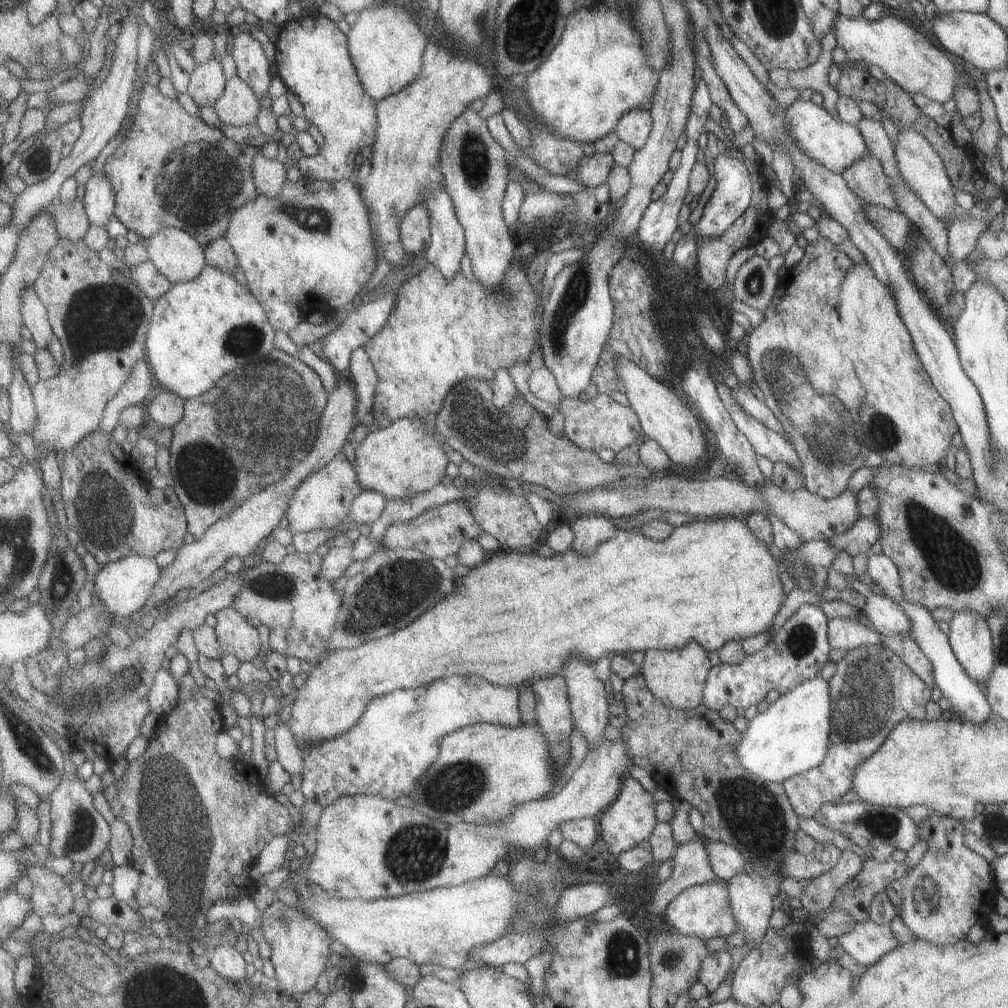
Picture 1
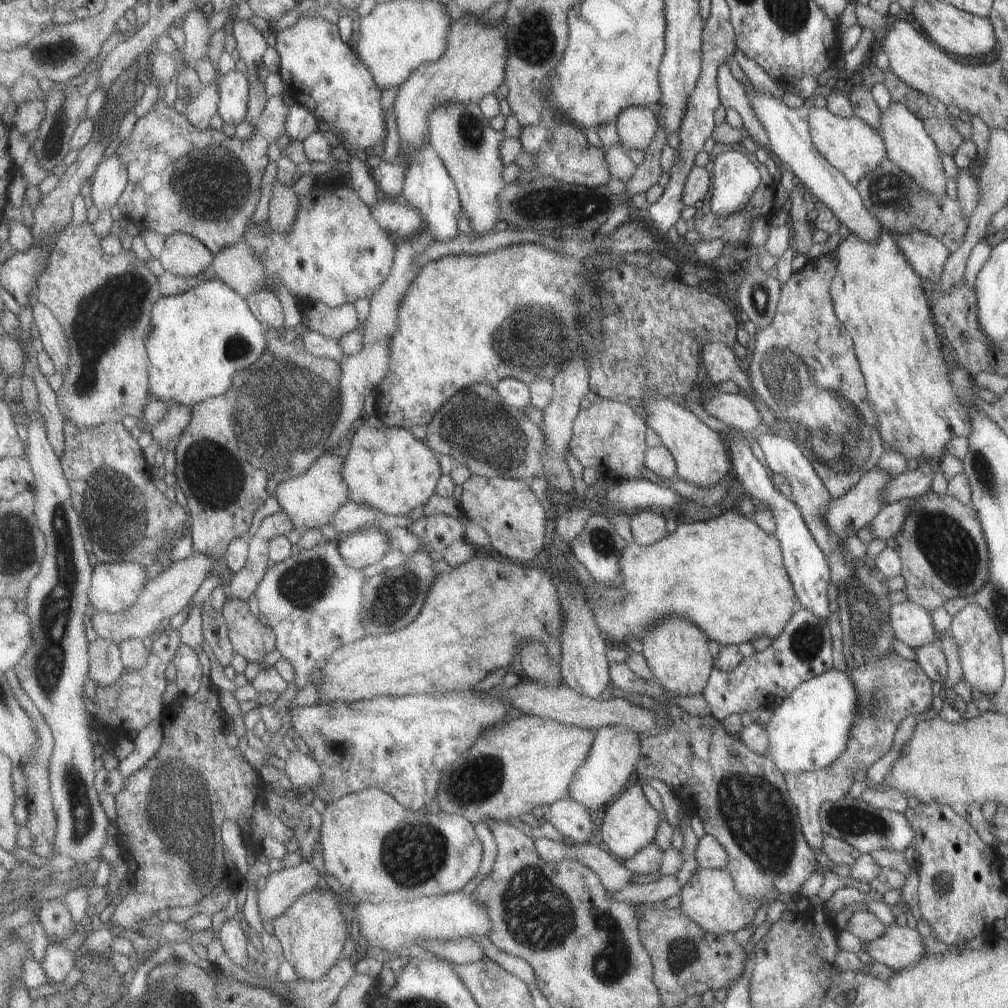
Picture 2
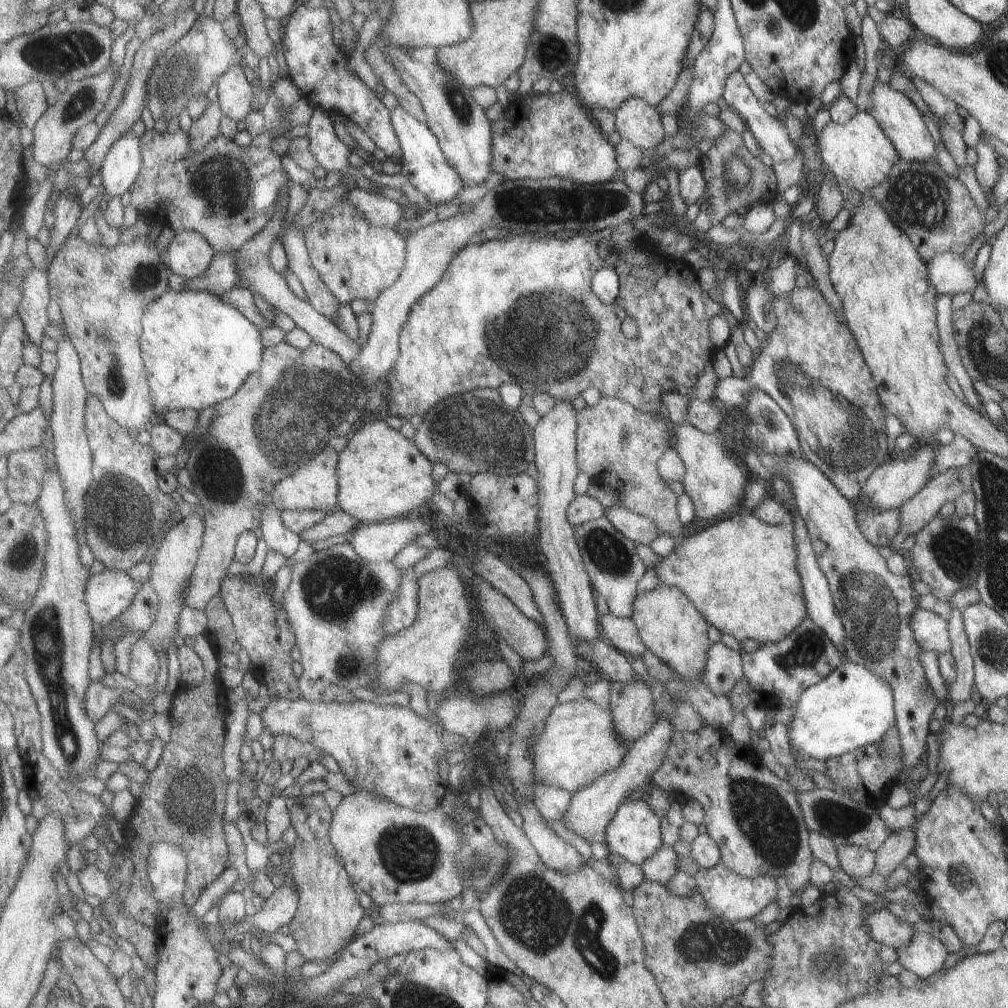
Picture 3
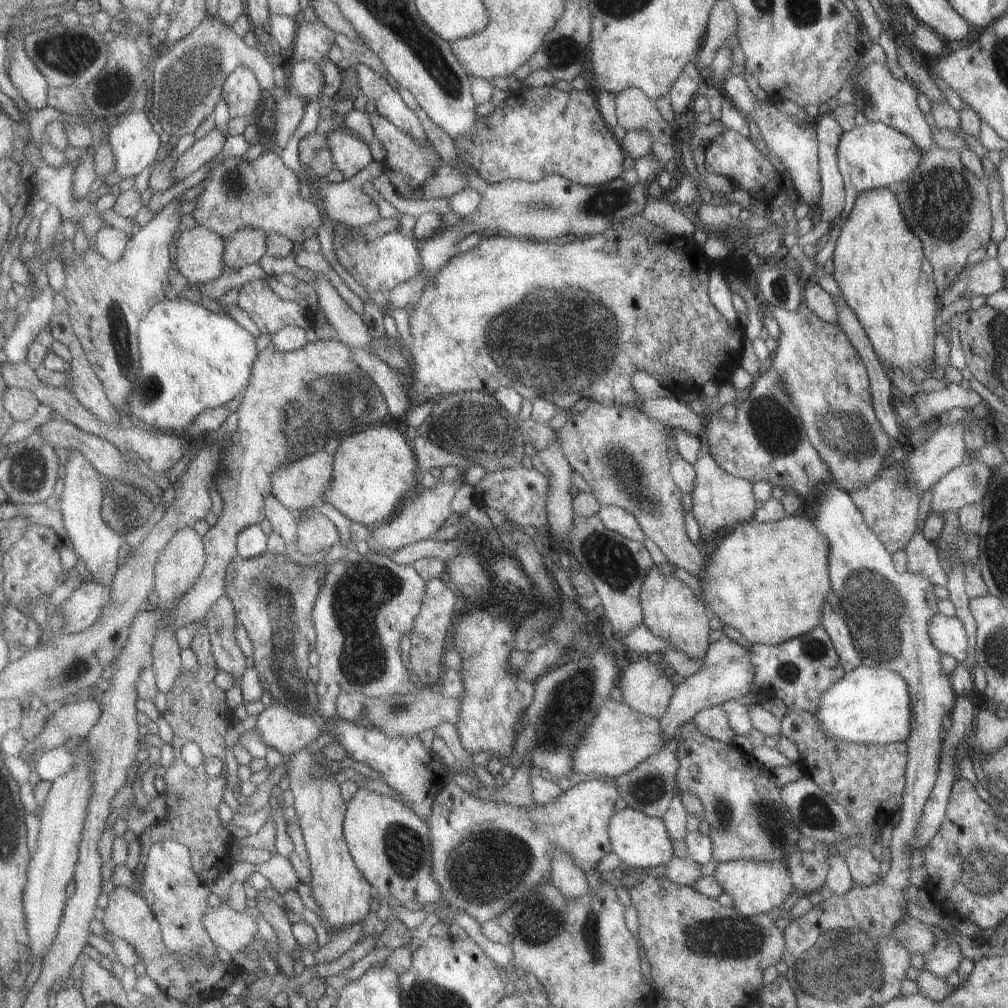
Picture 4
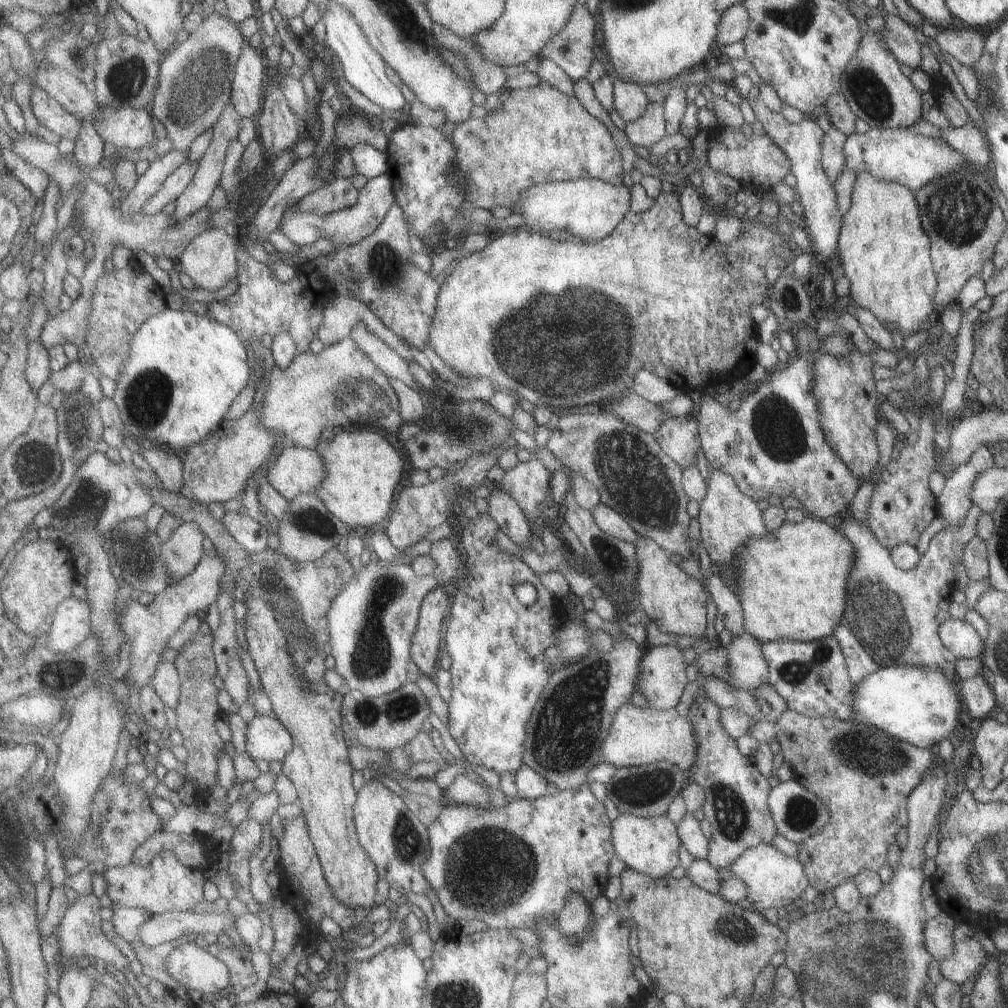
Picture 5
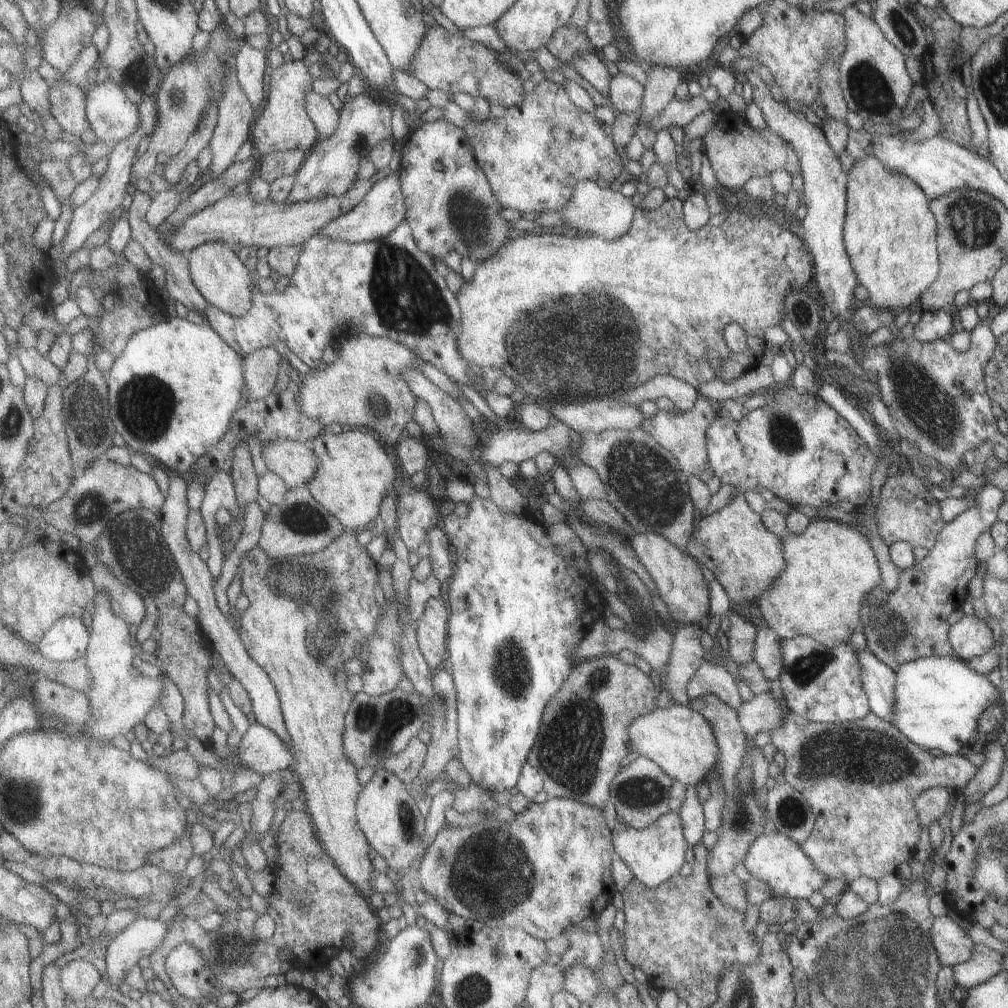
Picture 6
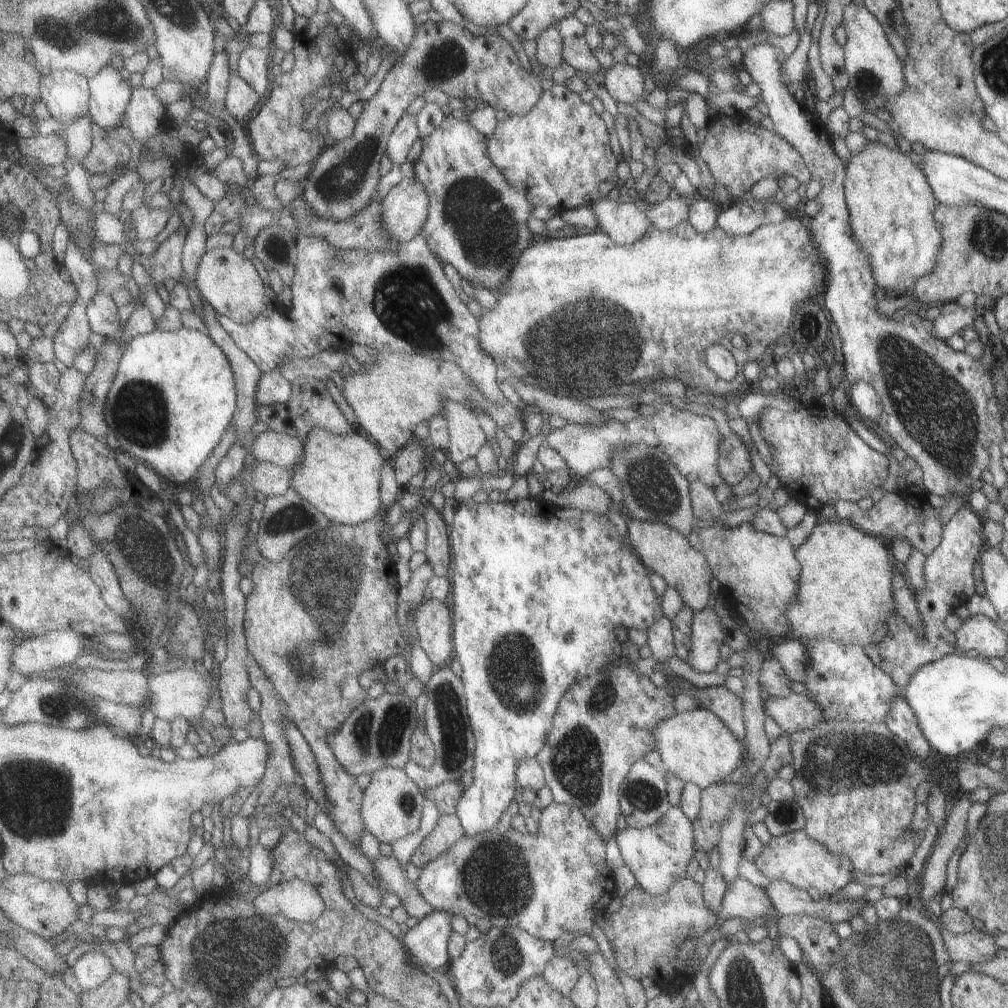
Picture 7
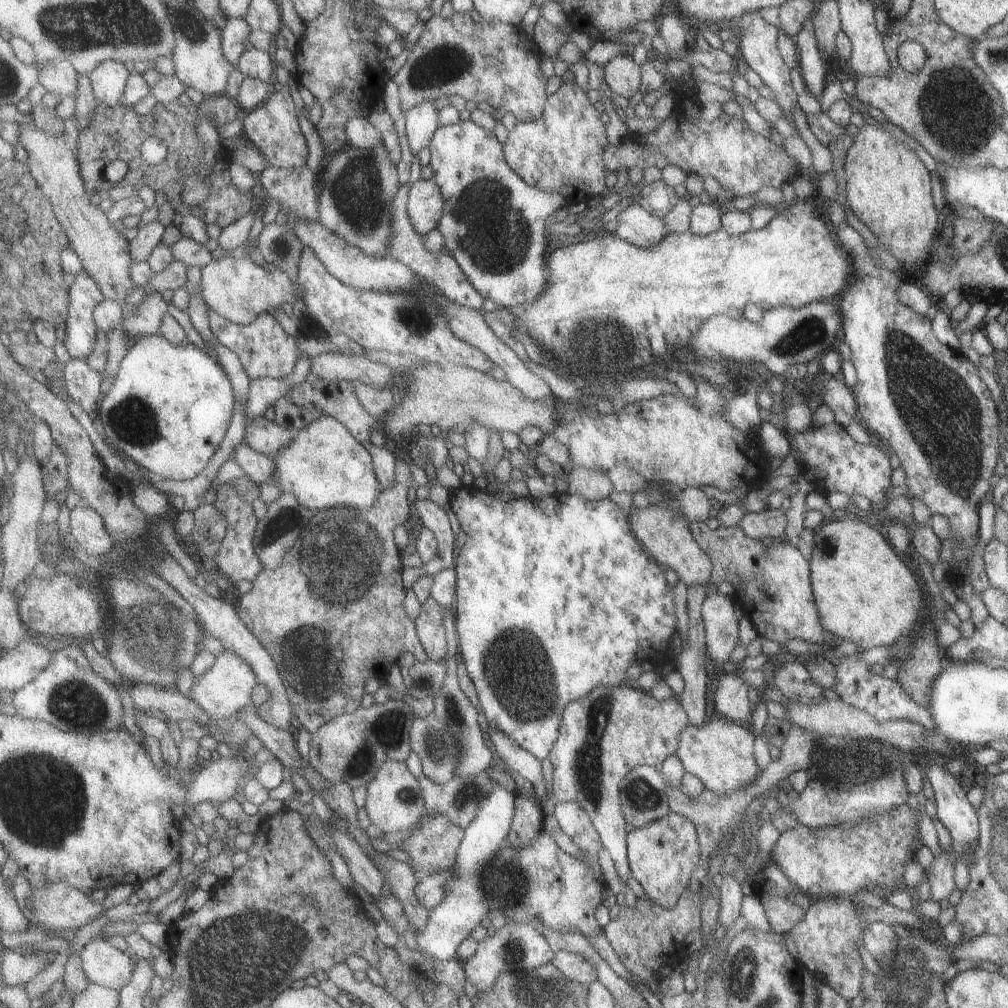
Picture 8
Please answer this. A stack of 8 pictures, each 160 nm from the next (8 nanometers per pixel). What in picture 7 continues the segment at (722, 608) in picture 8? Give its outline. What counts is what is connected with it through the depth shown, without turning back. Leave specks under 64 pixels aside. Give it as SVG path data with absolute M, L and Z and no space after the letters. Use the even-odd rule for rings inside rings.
M712 605L698 610L690 624L690 651L685 661L694 671L713 671L719 662L723 634Z

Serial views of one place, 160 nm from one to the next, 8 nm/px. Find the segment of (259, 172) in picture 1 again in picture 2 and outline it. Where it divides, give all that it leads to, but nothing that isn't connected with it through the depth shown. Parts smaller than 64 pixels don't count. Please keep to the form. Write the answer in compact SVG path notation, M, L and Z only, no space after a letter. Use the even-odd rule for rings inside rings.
M277 178L271 184L271 198L268 207L268 223L275 232L289 234L293 222L299 216L299 197L291 186L281 184Z

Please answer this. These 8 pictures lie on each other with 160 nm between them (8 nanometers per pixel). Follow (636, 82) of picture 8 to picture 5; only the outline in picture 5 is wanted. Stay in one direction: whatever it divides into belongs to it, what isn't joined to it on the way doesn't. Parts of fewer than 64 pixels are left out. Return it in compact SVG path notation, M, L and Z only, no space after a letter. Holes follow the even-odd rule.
M617 80L614 84L614 110L625 123L635 122L643 116L649 103L640 86Z

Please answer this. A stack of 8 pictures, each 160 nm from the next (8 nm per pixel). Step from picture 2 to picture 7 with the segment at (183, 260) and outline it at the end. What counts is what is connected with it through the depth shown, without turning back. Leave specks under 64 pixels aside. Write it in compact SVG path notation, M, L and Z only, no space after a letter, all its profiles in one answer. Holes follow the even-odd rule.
M219 247L207 250L198 268L196 283L205 302L211 304L218 314L225 315L236 323L250 323L267 311L265 304L267 286L263 278L259 276L251 259L232 248Z

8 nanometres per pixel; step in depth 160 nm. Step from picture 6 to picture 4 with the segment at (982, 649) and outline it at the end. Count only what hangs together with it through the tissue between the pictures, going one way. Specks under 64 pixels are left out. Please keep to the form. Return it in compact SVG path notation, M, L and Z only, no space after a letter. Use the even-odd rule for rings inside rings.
M933 614L927 624L927 636L931 646L941 655L951 656L957 663L962 663L967 648L967 638L963 624L955 617Z

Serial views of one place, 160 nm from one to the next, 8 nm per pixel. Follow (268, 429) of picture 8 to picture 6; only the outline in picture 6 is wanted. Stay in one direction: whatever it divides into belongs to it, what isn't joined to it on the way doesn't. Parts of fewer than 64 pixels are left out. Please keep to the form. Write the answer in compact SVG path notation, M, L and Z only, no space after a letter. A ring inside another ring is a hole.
M275 440L262 448L265 469L283 478L290 488L304 487L315 478L319 458L311 444L295 440Z

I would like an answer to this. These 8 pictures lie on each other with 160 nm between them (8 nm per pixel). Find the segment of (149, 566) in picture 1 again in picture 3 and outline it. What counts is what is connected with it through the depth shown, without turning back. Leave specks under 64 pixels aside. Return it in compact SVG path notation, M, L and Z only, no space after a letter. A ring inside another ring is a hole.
M105 567L87 582L86 600L93 622L101 626L119 618L134 603L138 584L128 571Z

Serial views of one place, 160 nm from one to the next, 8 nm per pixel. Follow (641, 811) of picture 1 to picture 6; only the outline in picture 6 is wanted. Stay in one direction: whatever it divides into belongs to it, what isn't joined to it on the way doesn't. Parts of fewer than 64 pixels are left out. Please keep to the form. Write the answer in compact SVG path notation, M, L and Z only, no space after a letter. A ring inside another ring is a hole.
M668 811L655 822L651 822L645 828L635 829L623 820L618 822L612 830L612 840L617 854L623 858L623 862L633 870L635 879L646 888L655 889L659 884L681 868L683 864L683 852L687 850L685 835L682 832L682 824L677 813Z

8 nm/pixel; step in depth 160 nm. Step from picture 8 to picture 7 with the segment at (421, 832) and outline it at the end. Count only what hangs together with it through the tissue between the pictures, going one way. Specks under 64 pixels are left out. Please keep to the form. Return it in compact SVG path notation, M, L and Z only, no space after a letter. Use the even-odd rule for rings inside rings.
M456 814L441 815L437 826L423 839L411 861L422 869L427 863L445 855L464 836L465 829Z

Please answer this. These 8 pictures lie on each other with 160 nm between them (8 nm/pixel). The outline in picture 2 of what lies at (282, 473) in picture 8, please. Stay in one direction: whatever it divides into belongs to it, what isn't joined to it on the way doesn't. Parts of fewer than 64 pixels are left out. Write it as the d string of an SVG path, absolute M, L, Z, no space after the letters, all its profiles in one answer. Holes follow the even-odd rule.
M362 425L349 442L350 451L343 466L343 475L351 500L365 502L381 510L383 516L402 516L424 506L436 494L437 482L443 477L439 455L425 442L415 438L409 428Z

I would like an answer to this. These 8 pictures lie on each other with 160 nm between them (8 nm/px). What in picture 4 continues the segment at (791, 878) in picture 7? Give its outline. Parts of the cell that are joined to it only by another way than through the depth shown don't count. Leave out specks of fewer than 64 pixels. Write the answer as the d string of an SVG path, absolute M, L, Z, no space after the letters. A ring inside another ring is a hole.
M735 860L717 862L711 878L721 886L723 894L731 898L733 910L745 917L768 913L786 900L792 892L787 866L779 860L771 862L753 862L753 860Z

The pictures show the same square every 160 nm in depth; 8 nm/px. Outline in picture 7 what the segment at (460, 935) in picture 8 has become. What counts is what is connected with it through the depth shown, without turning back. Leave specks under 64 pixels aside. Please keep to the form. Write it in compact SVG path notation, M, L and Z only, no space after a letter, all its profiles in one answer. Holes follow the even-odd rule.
M528 496L526 499L513 502L502 502L502 503L493 503L489 500L486 500L482 503L477 503L475 500L469 499L465 504L457 504L454 509L454 517L452 518L452 524L450 526L450 543L452 546L452 570L451 570L451 579L454 584L452 588L452 599L453 599L453 609L454 612L454 645L455 645L455 658L461 665L462 674L461 678L464 684L465 694L466 694L466 703L468 706L468 716L470 718L470 727L472 728L471 732L476 736L476 749L474 752L474 769L473 772L473 782L466 788L464 795L461 797L461 800L458 802L458 807L456 808L455 814L459 817L459 820L462 822L463 828L465 829L465 834L471 835L472 837L481 835L485 831L497 831L498 824L501 823L501 816L505 814L505 810L509 808L515 802L515 792L517 792L518 782L516 779L516 772L518 771L518 764L522 758L536 757L539 751L543 750L543 747L546 746L548 736L552 729L554 728L554 716L557 714L557 706L559 702L563 700L563 696L566 696L566 692L574 686L578 680L586 679L588 676L594 675L596 672L603 670L605 667L613 665L615 662L622 662L621 652L621 643L617 640L617 626L624 626L626 630L635 629L646 631L658 618L661 616L661 610L659 610L659 602L657 602L657 596L655 596L654 590L651 588L649 582L649 573L650 570L646 566L641 565L641 560L639 556L636 555L636 552L629 545L629 540L627 537L621 536L615 531L615 526L611 523L611 520L607 514L591 512L591 511L582 511L579 509L566 508L563 509L557 505L547 506L546 503L541 499L534 499L531 496ZM433 911L408 929L403 944L417 966L427 964L433 969L448 968L450 940L454 934L451 911Z

